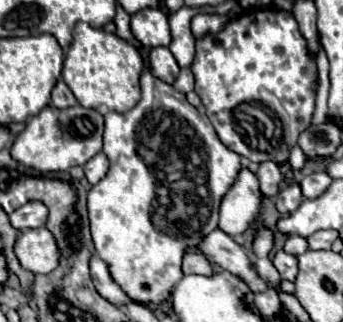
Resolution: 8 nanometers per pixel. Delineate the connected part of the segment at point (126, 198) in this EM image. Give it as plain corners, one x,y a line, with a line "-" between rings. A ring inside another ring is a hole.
139,47
139,53
145,61
145,69
141,73
141,101
127,113
105,113
103,153
107,155
111,167
107,177
93,185
93,189
89,191
87,209
97,255
109,265
113,279
133,301
161,303
167,297
169,289
173,289
173,285
183,279
181,257
185,249
195,247
207,233
217,227
221,197
233,185
241,169
241,157
219,141
207,115
195,109
183,93
151,75
147,51
147,47
-
201,185
207,187
203,219
199,219
199,209
193,209
201,201
201,191
197,189

